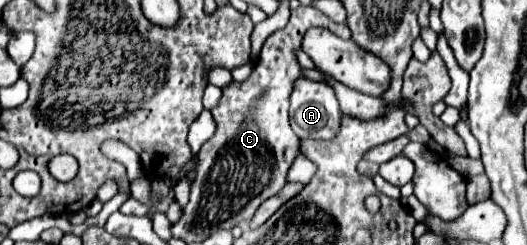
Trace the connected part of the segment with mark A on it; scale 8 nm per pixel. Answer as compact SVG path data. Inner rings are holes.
M297 79L291 93L289 117L293 131L301 139L329 141L341 127L341 111L333 89L309 79Z

